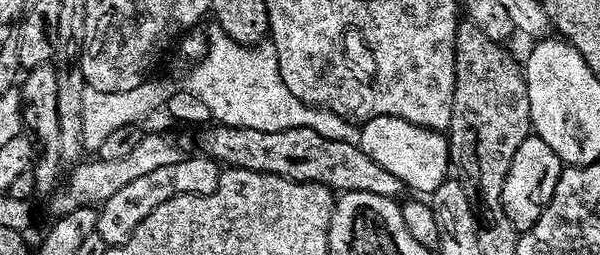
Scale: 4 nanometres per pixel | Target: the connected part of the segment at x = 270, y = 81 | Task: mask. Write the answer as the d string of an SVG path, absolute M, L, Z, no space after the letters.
M212 29L207 34L207 51L201 61L190 67L191 75L185 82L185 88L193 92L193 96L206 104L211 110L211 117L220 126L236 126L237 128L257 128L261 132L281 132L289 128L313 128L313 132L321 132L329 140L341 140L345 144L359 144L359 126L350 118L343 118L331 110L324 110L307 105L306 102L297 100L285 88L279 71L279 61L275 55L275 47L270 41L264 40L252 47L237 44L224 30Z

